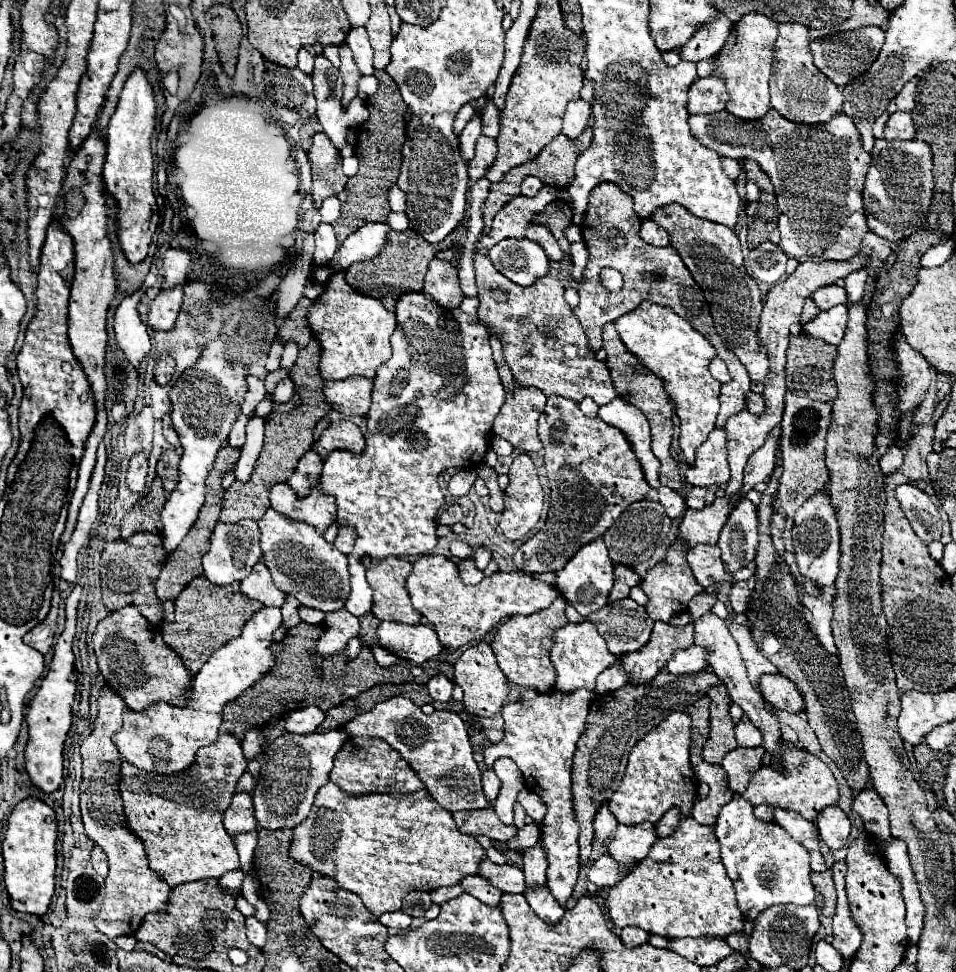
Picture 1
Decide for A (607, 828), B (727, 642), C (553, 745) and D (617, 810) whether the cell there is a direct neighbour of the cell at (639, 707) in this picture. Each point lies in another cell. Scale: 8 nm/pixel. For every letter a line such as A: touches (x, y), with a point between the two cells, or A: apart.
A: touches (593, 818)
B: touches (715, 674)
C: touches (571, 780)
D: touches (635, 743)

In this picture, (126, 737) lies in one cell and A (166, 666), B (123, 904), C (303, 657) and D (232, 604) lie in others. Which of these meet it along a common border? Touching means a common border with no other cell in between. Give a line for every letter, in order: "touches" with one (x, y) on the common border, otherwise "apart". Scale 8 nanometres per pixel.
A: touches (168, 702)
B: touches (118, 732)
C: touches (250, 686)
D: touches (229, 640)

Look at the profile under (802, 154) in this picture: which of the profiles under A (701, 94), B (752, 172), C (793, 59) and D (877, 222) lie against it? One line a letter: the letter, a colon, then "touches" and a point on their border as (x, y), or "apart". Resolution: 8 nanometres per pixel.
A: touches (707, 113)
B: touches (763, 172)
C: touches (800, 122)
D: touches (861, 194)

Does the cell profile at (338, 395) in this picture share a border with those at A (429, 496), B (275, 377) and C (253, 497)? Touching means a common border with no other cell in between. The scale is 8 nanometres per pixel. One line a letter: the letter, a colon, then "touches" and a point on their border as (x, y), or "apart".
A: touches (371, 396)
B: apart
C: touches (324, 395)

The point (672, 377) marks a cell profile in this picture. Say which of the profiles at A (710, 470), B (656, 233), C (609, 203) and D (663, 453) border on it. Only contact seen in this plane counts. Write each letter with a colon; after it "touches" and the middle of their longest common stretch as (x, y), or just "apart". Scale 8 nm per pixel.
A: touches (701, 444)
B: apart
C: touches (671, 310)
D: touches (644, 366)

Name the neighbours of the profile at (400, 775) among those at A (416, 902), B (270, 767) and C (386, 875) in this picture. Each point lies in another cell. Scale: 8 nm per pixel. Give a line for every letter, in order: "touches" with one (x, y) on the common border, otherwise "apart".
A: apart
B: touches (335, 757)
C: touches (372, 792)

